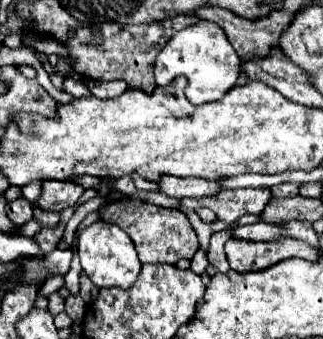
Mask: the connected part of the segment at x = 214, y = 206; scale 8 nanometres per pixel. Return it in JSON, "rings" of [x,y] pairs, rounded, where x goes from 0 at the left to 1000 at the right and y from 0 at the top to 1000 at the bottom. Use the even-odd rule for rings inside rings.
{"rings":[[[752,555],[752,560],[690,560],[653,584],[610,584],[567,602],[610,602],[659,619],[678,649],[721,661],[759,631],[808,631],[808,614],[839,590],[833,555]]]}

